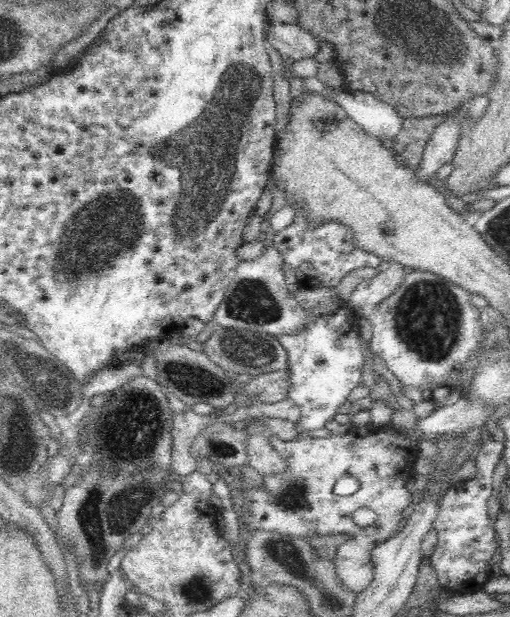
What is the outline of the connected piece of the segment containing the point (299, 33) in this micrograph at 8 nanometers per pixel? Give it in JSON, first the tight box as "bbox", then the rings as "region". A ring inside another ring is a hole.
{"bbox":[265,23,319,62],"region":[[[299,23],[268,24],[265,39],[269,48],[275,48],[283,59],[297,62],[319,53],[319,39]]]}

